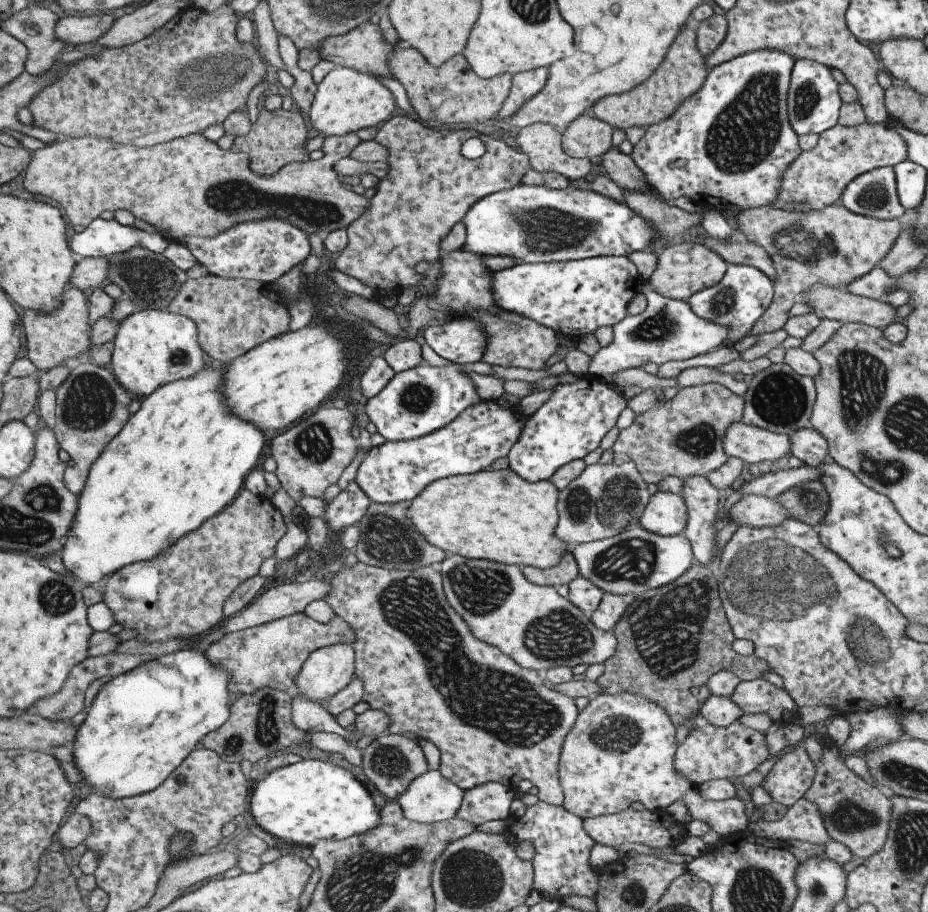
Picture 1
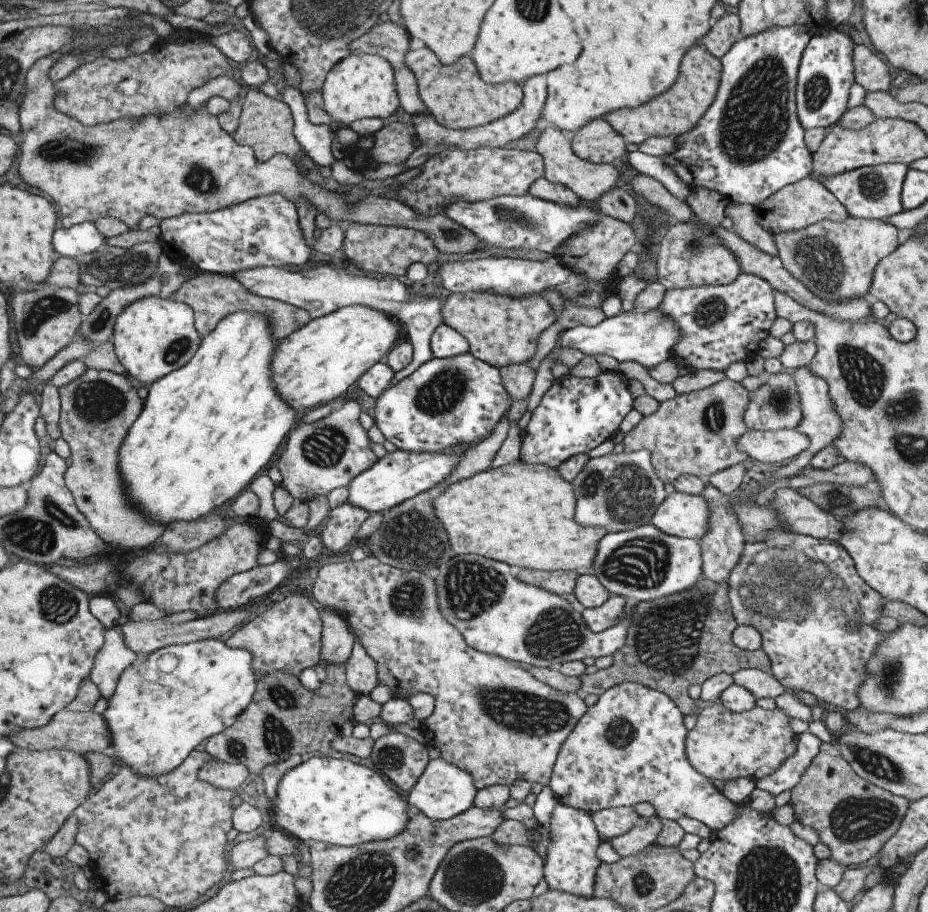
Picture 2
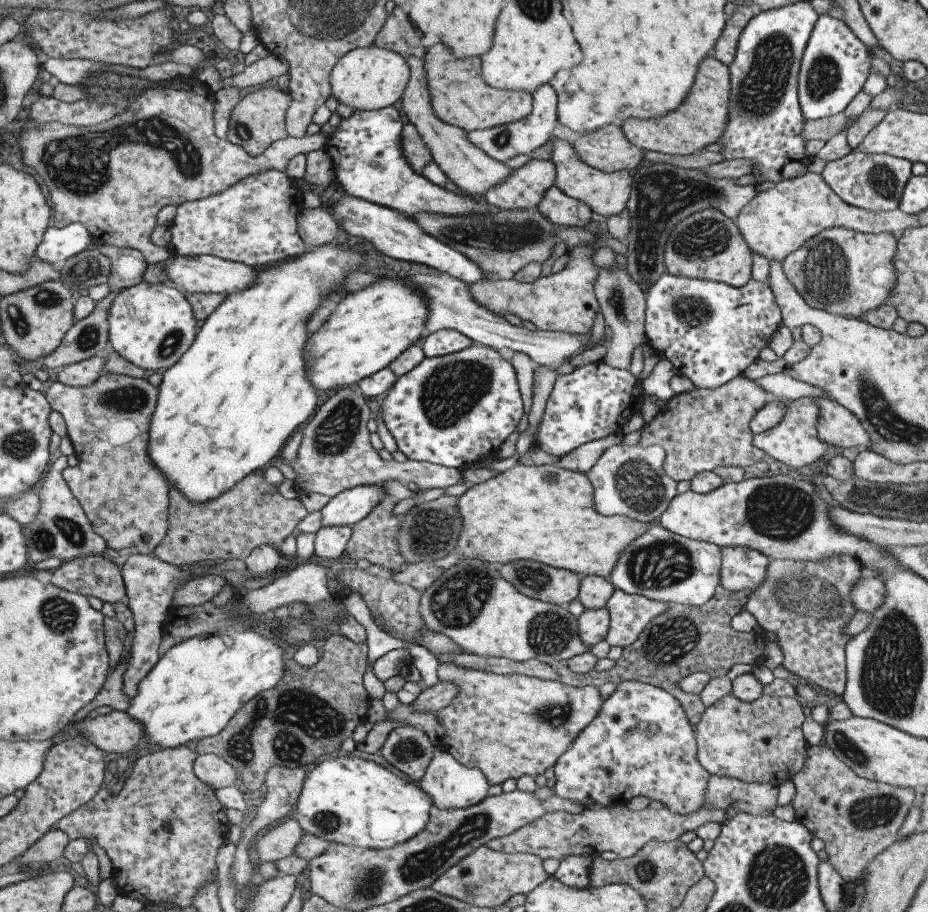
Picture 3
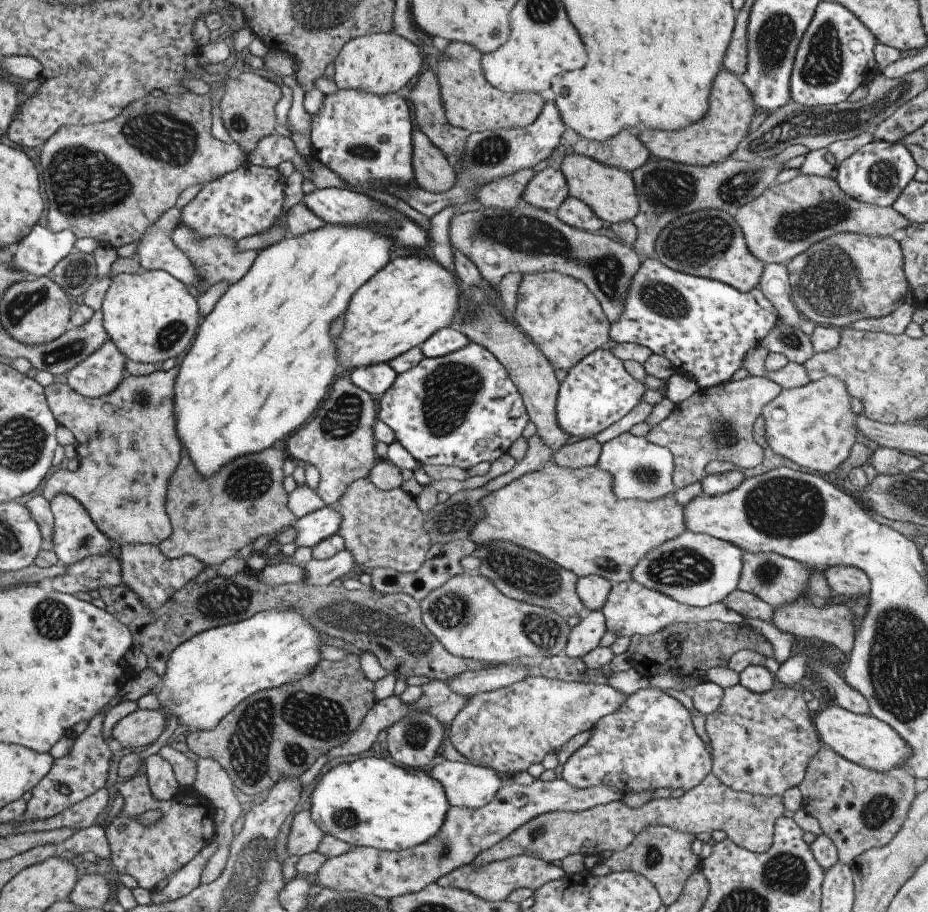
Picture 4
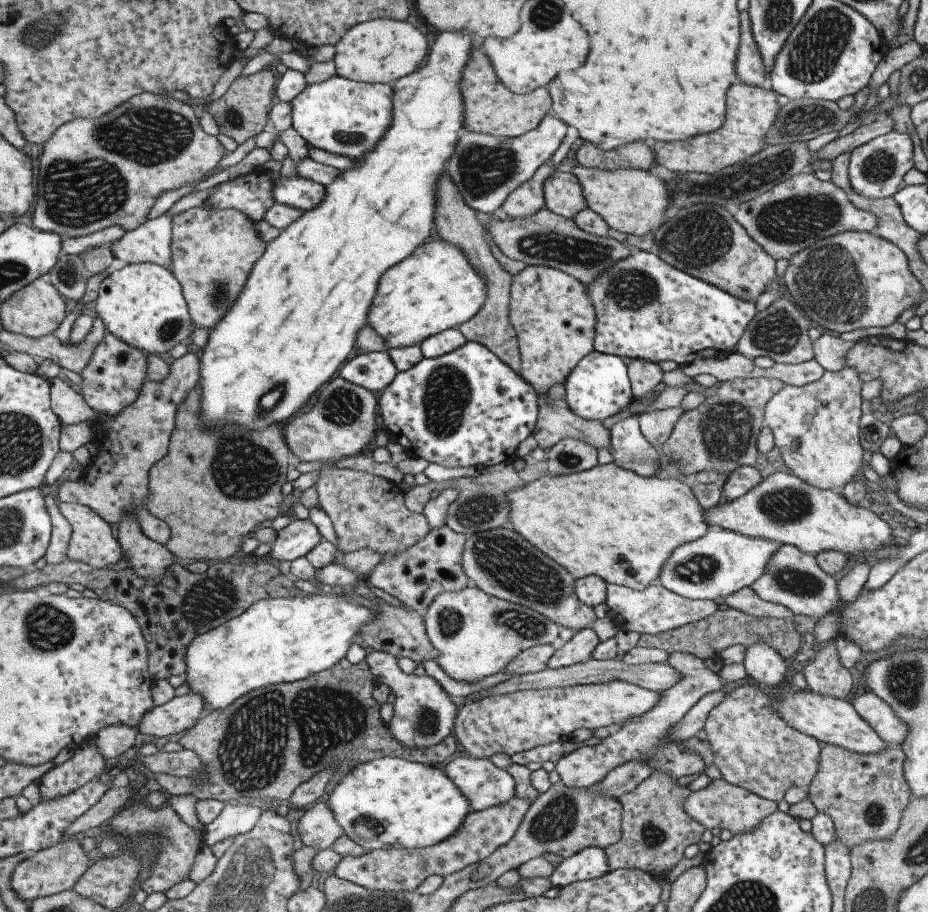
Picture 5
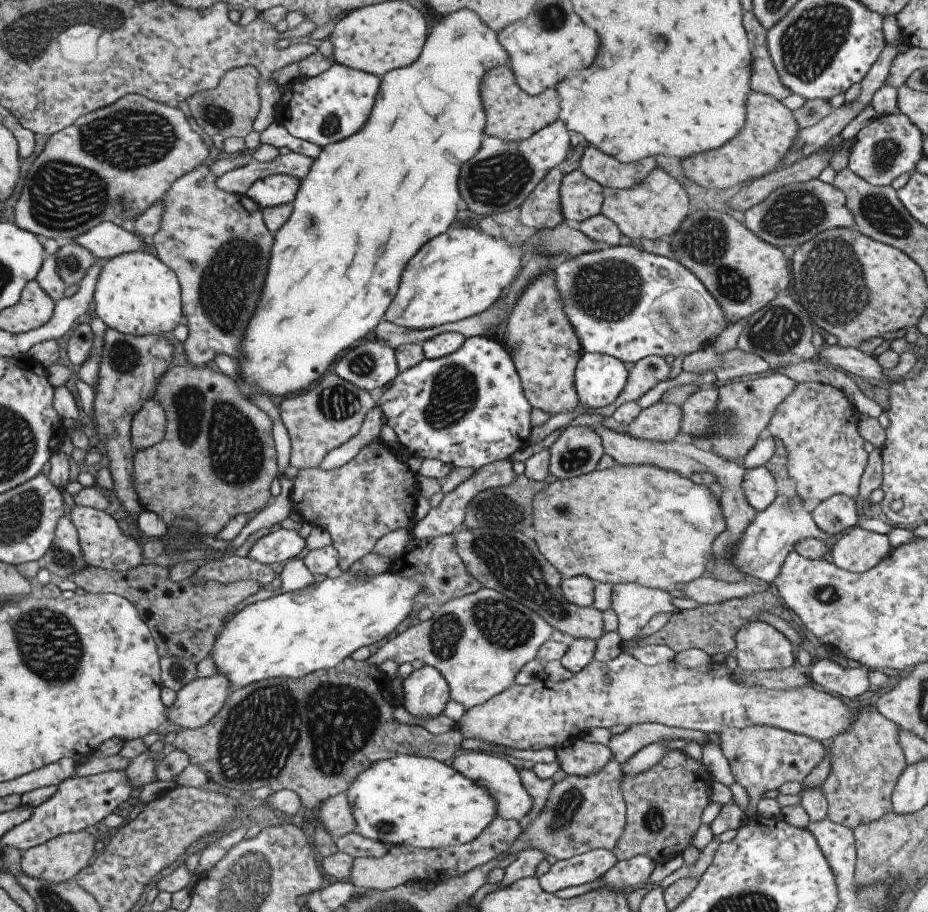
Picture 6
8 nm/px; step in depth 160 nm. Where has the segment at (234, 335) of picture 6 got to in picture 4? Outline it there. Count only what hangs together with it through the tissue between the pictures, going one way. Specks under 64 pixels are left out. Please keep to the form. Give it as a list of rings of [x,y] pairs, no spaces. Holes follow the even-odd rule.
[[[182,223],[172,230],[170,237],[173,244],[191,259],[198,272],[199,281],[202,283],[197,289],[191,291],[195,296],[203,294],[209,286],[220,280],[225,280],[229,285],[238,281],[249,270],[249,267],[253,264],[257,256],[257,250],[255,249],[249,249],[245,252],[235,252],[233,250],[235,243],[225,237],[212,236],[201,239],[196,236],[194,231],[183,226]],[[177,360],[175,366],[166,372],[123,376],[109,394],[99,398],[84,397],[63,382],[50,383],[46,388],[46,403],[53,417],[74,434],[75,442],[70,453],[78,459],[78,467],[75,472],[69,471],[65,465],[59,467],[47,478],[41,494],[48,501],[59,493],[78,499],[97,530],[120,548],[123,545],[158,545],[172,533],[164,508],[168,482],[180,459],[180,444],[175,436],[172,411],[178,364]]]

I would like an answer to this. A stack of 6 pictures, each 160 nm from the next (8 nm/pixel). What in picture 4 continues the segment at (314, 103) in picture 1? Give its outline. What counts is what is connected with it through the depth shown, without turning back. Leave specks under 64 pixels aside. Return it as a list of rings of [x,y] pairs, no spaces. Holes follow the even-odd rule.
[[[394,32],[375,33],[347,41],[339,50],[333,66],[337,89],[363,91],[372,95],[404,93],[421,70],[419,47]]]

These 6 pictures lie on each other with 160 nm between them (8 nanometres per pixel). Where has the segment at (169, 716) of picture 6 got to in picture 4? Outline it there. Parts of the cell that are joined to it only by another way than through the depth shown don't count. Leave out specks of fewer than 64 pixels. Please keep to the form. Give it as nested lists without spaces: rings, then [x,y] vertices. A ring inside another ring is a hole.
[[[135,709],[113,725],[111,746],[134,748],[135,751],[143,749],[164,730],[166,720],[157,709]]]

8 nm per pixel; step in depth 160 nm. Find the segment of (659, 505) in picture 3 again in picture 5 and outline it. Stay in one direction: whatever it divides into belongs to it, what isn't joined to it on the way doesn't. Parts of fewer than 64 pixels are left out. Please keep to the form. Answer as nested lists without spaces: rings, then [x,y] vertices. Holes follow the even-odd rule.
[[[635,414],[614,424],[608,433],[612,463],[640,477],[655,477],[662,456],[640,433]]]

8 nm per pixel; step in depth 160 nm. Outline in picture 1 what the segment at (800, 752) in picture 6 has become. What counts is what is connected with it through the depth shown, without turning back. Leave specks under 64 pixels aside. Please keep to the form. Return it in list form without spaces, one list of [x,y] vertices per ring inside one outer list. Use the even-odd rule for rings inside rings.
[[[739,720],[726,727],[714,727],[700,722],[676,746],[672,765],[679,776],[696,786],[711,779],[741,779],[767,758],[764,736],[745,727]]]

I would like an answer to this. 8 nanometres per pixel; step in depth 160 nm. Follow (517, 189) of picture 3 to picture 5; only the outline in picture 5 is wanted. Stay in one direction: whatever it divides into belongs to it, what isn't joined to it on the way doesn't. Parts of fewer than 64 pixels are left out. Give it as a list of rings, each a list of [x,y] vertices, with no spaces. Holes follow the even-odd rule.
[[[557,169],[543,181],[542,195],[545,208],[566,219],[586,207],[578,178]]]

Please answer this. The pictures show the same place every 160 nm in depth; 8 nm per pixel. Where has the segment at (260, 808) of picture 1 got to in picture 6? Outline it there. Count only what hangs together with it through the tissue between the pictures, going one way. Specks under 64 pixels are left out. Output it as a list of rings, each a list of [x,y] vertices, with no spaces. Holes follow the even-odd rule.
[[[415,755],[379,759],[362,770],[345,791],[355,821],[355,832],[386,845],[409,845],[418,849],[443,849],[469,842],[496,816],[494,799],[487,791],[450,766]]]

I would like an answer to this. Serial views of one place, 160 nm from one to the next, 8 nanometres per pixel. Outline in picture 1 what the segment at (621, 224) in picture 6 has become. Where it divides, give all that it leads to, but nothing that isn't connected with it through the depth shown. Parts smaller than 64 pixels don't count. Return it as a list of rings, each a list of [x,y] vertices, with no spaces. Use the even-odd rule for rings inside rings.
[[[533,123],[512,136],[513,143],[525,153],[529,168],[537,172],[556,172],[569,180],[587,176],[593,165],[588,159],[567,156],[560,147],[560,130],[545,123]]]

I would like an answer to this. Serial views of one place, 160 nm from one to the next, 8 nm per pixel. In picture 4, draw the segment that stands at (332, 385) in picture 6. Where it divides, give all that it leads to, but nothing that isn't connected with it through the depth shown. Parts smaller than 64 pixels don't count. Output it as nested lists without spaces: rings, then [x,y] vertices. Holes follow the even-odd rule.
[[[348,377],[336,378],[331,386],[331,392],[327,394],[327,400],[321,402],[321,408],[315,409],[315,416],[311,422],[303,424],[295,432],[292,432],[282,444],[288,458],[303,464],[305,462],[314,466],[319,473],[316,493],[325,505],[333,506],[344,490],[357,479],[367,477],[378,458],[373,450],[374,438],[372,425],[376,422],[375,404],[371,396],[364,390],[357,388]]]

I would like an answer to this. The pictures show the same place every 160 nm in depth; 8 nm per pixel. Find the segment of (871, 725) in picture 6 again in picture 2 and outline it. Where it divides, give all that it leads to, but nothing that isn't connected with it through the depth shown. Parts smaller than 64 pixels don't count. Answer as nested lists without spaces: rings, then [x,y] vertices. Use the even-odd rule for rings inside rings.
[[[829,743],[820,744],[800,780],[789,791],[796,820],[816,830],[820,842],[829,848],[829,858],[843,868],[875,855],[898,829],[909,802],[857,776],[835,745]]]

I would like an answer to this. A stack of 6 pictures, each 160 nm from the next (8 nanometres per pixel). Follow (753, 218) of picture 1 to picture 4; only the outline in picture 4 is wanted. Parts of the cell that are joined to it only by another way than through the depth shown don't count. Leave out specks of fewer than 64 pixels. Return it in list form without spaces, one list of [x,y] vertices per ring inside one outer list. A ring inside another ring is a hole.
[[[837,233],[826,239],[820,240],[812,244],[807,250],[801,254],[794,256],[789,262],[785,264],[788,274],[788,283],[790,286],[790,297],[795,305],[795,308],[801,314],[802,319],[812,320],[815,324],[834,327],[836,329],[841,327],[849,327],[856,320],[866,318],[877,318],[887,316],[891,311],[894,311],[909,293],[908,284],[903,272],[903,259],[900,244],[892,237],[876,237],[860,235],[859,233]]]

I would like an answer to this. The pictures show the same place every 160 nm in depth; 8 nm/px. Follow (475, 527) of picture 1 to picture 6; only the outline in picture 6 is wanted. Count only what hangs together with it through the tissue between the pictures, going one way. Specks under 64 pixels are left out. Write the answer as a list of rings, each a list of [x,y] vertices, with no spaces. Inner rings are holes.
[[[614,464],[612,467],[600,471],[593,470],[587,474],[571,477],[568,479],[558,479],[549,483],[543,490],[536,492],[531,501],[531,522],[535,530],[534,543],[540,550],[545,560],[555,567],[555,570],[563,578],[571,578],[575,575],[589,577],[595,583],[607,583],[614,585],[617,583],[633,583],[647,587],[653,590],[664,590],[675,593],[679,583],[684,585],[689,581],[703,576],[708,556],[711,555],[715,536],[725,528],[722,517],[722,510],[718,505],[717,499],[713,498],[712,493],[708,491],[705,485],[698,485],[689,479],[681,477],[673,471],[666,471],[651,465],[619,465]]]

